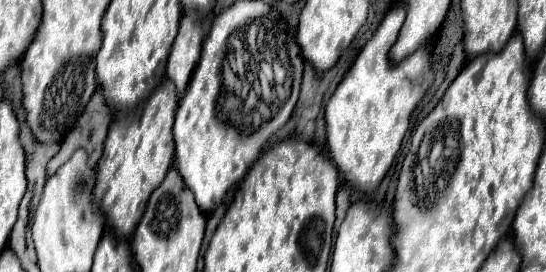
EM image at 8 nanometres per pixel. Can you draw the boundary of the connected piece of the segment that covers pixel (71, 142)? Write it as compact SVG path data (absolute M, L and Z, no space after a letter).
M98 89L90 103L84 109L84 115L78 119L78 131L74 131L70 137L64 139L64 145L60 147L60 151L50 159L48 163L48 175L54 175L56 169L66 163L66 159L78 149L84 147L90 155L92 167L96 167L100 155L102 155L102 147L104 147L104 139L108 133L108 125L112 123L112 111L104 101L102 91Z

